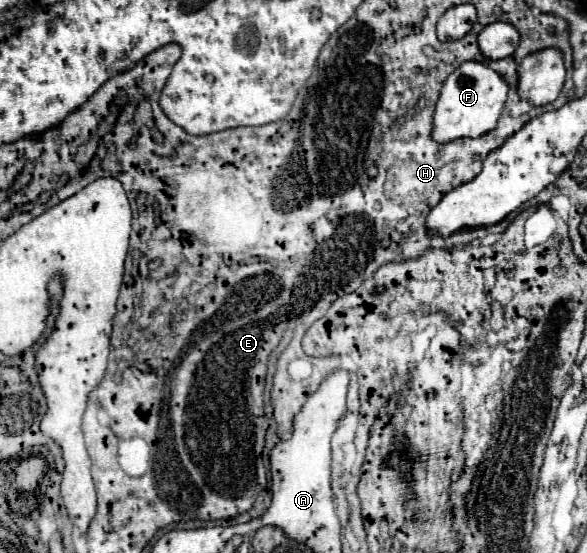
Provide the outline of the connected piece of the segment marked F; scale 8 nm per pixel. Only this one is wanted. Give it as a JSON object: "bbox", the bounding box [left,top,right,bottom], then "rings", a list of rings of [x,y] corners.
{"bbox":[431,62,507,144],"rings":[[[465,62],[443,82],[435,114],[431,138],[439,144],[457,140],[457,138],[479,138],[485,132],[497,126],[497,120],[503,112],[507,100],[507,82],[493,72],[487,64]]]}

